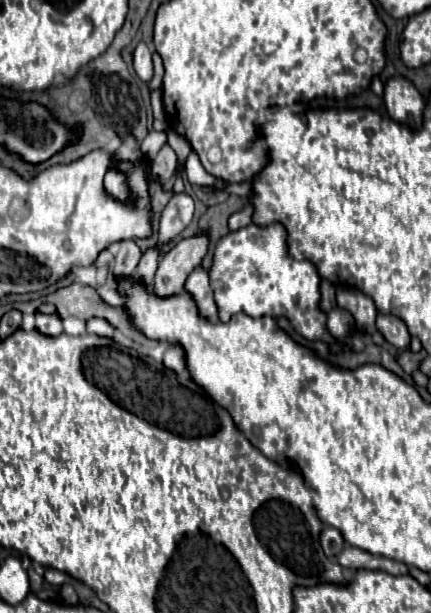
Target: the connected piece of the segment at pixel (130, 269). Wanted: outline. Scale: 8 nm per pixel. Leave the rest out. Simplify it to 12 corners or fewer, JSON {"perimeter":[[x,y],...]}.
{"perimeter":[[133,240],[119,244],[111,266],[115,277],[133,276],[141,252]]}

